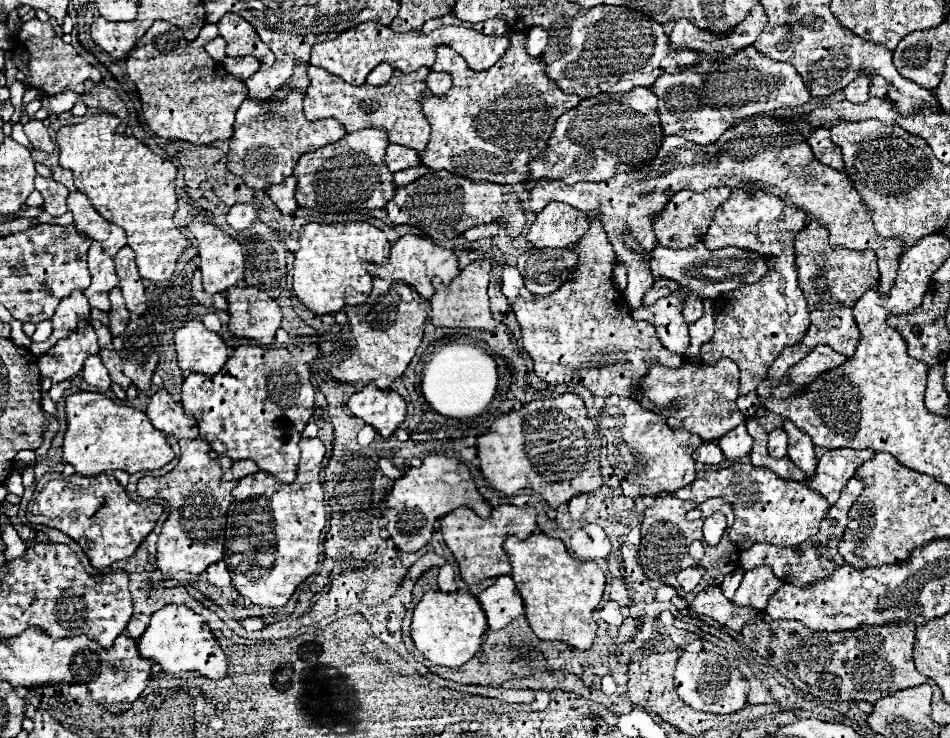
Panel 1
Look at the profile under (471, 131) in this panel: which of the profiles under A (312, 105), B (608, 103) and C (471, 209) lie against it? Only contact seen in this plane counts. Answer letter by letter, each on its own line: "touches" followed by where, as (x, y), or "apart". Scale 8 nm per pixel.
A: touches (427, 120)
B: touches (548, 139)
C: touches (474, 179)

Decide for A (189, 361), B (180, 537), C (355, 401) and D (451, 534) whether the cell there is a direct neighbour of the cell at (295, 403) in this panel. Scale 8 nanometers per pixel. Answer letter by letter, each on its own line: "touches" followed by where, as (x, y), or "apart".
A: touches (214, 373)
B: touches (205, 440)
C: apart
D: apart

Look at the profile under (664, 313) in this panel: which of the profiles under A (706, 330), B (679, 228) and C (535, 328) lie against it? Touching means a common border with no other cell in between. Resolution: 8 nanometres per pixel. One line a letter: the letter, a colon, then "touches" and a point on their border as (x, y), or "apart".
A: touches (688, 341)
B: apart
C: touches (655, 333)

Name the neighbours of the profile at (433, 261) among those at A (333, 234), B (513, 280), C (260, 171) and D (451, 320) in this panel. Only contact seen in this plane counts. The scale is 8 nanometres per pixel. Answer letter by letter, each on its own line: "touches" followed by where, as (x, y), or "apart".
A: touches (366, 269)
B: apart
C: apart
D: touches (443, 283)

